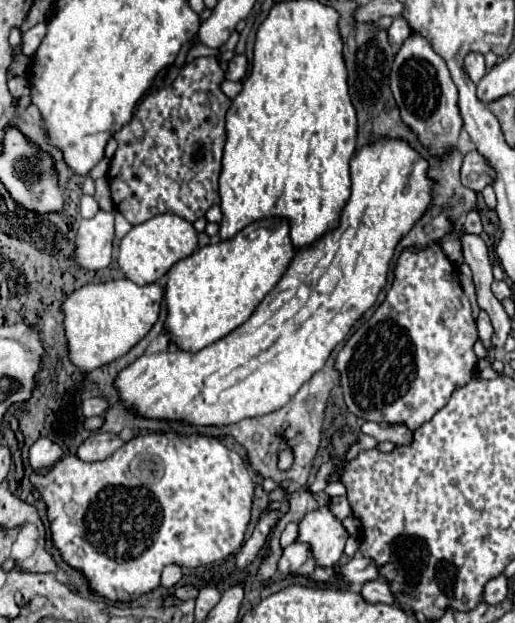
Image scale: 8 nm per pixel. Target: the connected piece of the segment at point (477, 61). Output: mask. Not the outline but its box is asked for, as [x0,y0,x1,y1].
[464,52,486,84]

